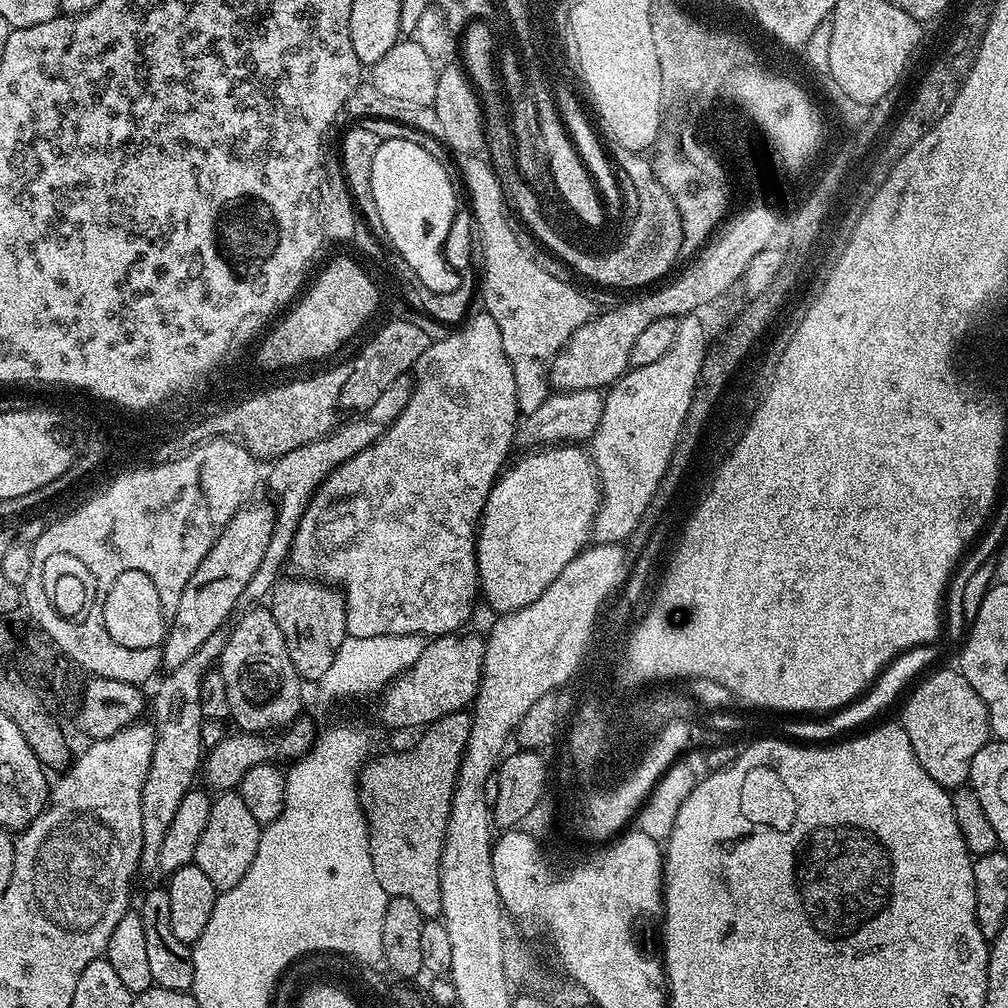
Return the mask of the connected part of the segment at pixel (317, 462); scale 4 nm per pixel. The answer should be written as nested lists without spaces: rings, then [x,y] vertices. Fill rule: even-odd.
[[[408,374],[394,378],[394,382],[390,382],[390,386],[382,390],[382,398],[378,398],[378,402],[374,402],[374,406],[370,406],[368,412],[344,421],[339,428],[332,429],[327,436],[321,436],[319,440],[310,442],[306,446],[298,446],[298,450],[290,450],[285,456],[275,457],[271,461],[272,469],[266,472],[266,484],[268,480],[269,490],[276,495],[276,500],[274,499],[276,517],[270,533],[270,542],[263,552],[262,562],[259,563],[258,570],[251,575],[250,582],[239,598],[238,604],[241,609],[247,610],[259,605],[263,601],[260,599],[263,596],[265,599],[276,587],[282,576],[280,571],[285,571],[298,522],[302,520],[308,499],[315,494],[316,487],[342,462],[354,458],[354,454],[366,450],[371,444],[380,440],[384,431],[402,414],[406,402],[410,400],[413,383],[413,377]]]

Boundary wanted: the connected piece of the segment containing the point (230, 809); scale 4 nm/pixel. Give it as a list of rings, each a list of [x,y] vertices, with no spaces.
[[[224,790],[213,799],[210,822],[206,822],[198,850],[194,850],[194,863],[202,870],[202,874],[206,874],[206,878],[210,878],[217,893],[229,892],[231,888],[238,886],[238,882],[242,882],[242,878],[246,878],[246,870],[250,870],[254,854],[258,854],[261,831],[261,824],[254,818],[254,814],[250,814],[239,791]]]

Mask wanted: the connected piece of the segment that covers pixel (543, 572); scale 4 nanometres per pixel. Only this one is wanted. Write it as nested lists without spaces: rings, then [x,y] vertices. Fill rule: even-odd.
[[[572,442],[555,446],[540,446],[528,450],[521,460],[513,459],[497,476],[484,503],[484,513],[476,534],[476,575],[482,600],[496,614],[522,610],[538,598],[579,552],[589,547],[596,511],[600,509],[602,493],[600,478],[591,455]]]

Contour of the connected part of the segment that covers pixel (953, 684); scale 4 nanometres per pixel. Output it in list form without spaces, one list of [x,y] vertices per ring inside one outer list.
[[[959,670],[936,672],[933,676],[926,677],[909,694],[908,701],[905,702],[904,709],[901,710],[900,717],[898,717],[898,723],[906,730],[906,734],[912,736],[918,764],[922,766],[922,770],[926,770],[926,774],[930,774],[930,778],[934,778],[934,782],[938,782],[943,788],[949,790],[961,787],[968,780],[974,754],[978,754],[978,750],[982,750],[982,746],[990,739],[986,706],[982,702],[982,698],[978,698],[974,686],[970,686],[970,682],[966,682],[966,678]]]

